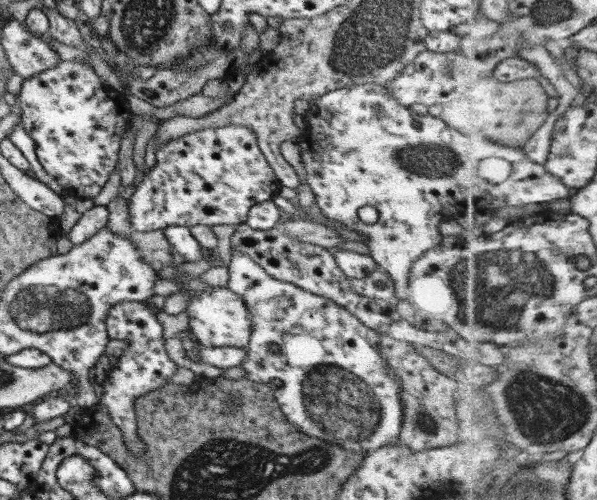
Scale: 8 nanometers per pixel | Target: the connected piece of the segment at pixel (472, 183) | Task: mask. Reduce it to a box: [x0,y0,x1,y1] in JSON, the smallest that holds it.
[296,84,571,301]

